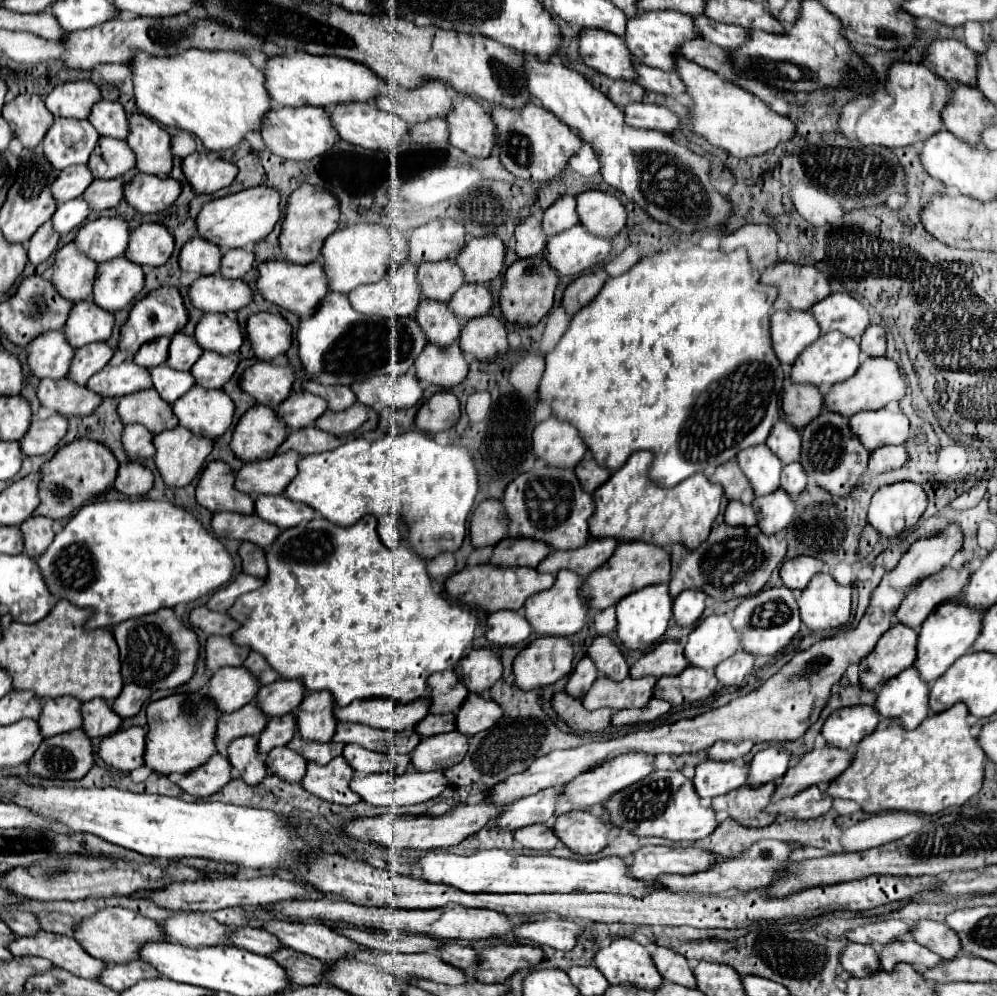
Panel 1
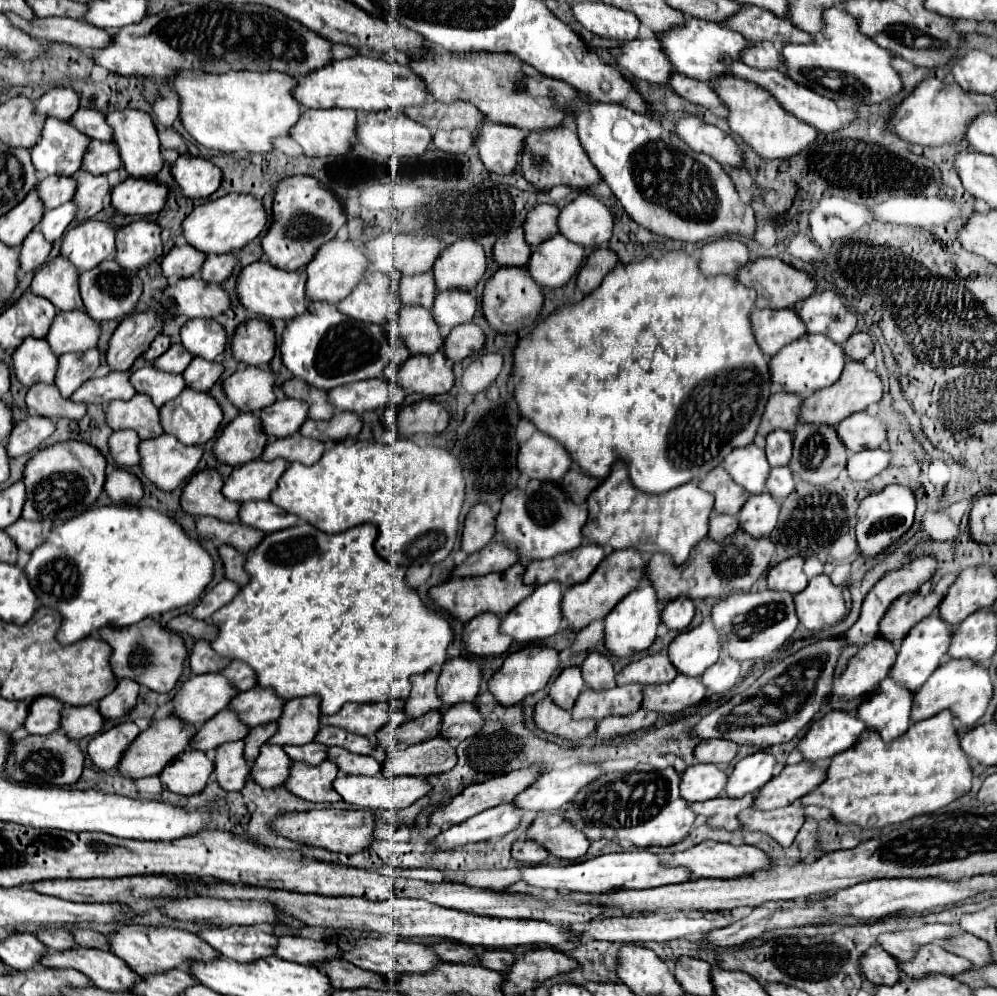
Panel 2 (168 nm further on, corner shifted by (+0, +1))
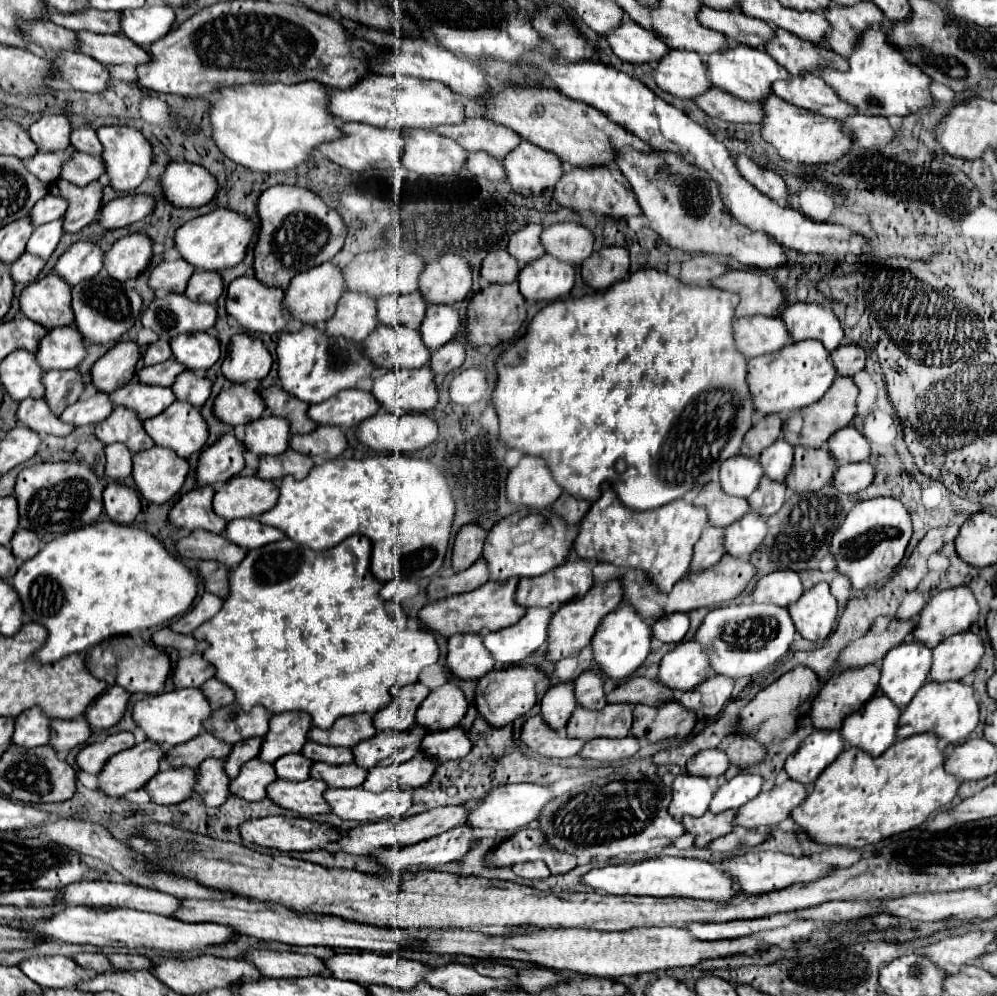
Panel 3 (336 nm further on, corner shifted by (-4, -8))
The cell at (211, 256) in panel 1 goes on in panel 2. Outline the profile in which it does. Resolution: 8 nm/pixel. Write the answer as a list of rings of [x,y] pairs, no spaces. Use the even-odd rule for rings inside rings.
[[[189,244],[183,246],[175,246],[161,262],[161,270],[167,278],[171,276],[179,276],[179,278],[187,278],[187,276],[199,276],[201,274],[201,266],[207,260],[207,256],[195,248],[191,248]]]

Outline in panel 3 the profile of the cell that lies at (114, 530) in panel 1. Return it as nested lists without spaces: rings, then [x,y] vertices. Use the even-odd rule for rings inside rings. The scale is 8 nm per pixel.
[[[99,521],[55,537],[33,559],[25,561],[11,579],[11,587],[23,603],[23,623],[33,621],[47,629],[47,641],[33,655],[39,663],[59,661],[61,657],[81,653],[103,639],[163,625],[173,617],[187,613],[197,595],[197,583],[199,577],[177,561],[153,535],[111,521]]]

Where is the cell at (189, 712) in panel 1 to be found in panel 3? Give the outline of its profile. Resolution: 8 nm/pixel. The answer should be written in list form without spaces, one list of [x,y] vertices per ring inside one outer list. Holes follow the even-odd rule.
[[[147,741],[113,755],[97,775],[99,791],[109,797],[123,797],[129,791],[141,789],[159,771],[161,759],[163,749]]]

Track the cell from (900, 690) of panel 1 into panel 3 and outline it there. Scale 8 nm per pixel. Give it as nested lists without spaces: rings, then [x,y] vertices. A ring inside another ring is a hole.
[[[875,695],[869,703],[865,703],[861,709],[849,713],[847,719],[843,719],[841,737],[847,739],[845,747],[859,747],[871,757],[879,757],[895,741],[895,729],[897,729],[899,715],[901,715],[901,709],[895,703],[891,703],[891,699],[883,695]]]

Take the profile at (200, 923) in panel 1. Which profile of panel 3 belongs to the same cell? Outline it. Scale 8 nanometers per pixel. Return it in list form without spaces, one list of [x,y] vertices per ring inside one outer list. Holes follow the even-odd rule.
[[[251,949],[249,963],[253,963],[265,977],[309,977],[309,975],[329,975],[325,961],[313,955],[301,953],[277,953]]]

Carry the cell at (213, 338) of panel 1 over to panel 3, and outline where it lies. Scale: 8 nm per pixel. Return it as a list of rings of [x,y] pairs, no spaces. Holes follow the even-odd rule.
[[[209,333],[179,335],[171,339],[171,351],[173,357],[193,373],[205,373],[221,355],[219,341]]]

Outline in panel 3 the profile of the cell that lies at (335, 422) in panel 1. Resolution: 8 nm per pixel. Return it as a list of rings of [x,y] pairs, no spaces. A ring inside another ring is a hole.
[[[321,425],[305,435],[291,435],[289,447],[297,453],[321,459],[335,459],[347,447],[347,439],[339,427]]]

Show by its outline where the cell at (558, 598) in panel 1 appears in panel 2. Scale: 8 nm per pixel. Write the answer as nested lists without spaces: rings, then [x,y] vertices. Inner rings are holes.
[[[547,582],[531,596],[527,596],[515,610],[511,610],[503,622],[501,630],[509,634],[515,642],[543,640],[561,630],[563,612],[563,586],[559,582]]]

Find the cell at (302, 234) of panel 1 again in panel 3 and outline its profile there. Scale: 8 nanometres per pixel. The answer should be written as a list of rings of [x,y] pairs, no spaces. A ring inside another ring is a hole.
[[[295,185],[265,189],[257,199],[257,215],[261,219],[261,229],[253,249],[255,277],[269,287],[285,289],[297,273],[331,261],[343,247],[347,235],[347,227],[335,209],[327,207],[319,195]]]

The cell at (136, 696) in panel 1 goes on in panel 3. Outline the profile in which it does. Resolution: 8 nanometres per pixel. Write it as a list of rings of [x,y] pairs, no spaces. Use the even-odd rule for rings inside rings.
[[[107,687],[103,695],[99,695],[85,711],[85,719],[91,725],[91,731],[113,727],[125,713],[129,701],[129,693],[123,687]]]

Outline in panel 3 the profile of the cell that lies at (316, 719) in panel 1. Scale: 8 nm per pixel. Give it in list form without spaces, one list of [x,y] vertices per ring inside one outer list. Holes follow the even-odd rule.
[[[303,711],[279,713],[269,719],[269,731],[263,737],[259,759],[265,763],[275,763],[281,755],[299,753],[307,741],[307,731],[311,729],[311,717]]]

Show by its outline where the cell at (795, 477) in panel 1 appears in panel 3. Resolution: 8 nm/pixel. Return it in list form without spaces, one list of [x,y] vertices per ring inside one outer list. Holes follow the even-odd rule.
[[[763,477],[759,487],[747,497],[749,509],[757,515],[761,515],[763,519],[771,517],[775,511],[779,511],[779,507],[785,501],[785,493],[787,493],[787,485],[781,481],[773,481]]]

